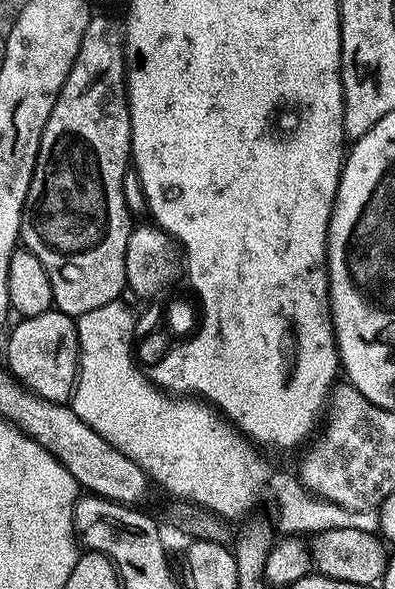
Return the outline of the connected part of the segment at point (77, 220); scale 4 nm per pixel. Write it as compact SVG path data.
M94 16L88 28L84 28L80 52L42 133L20 235L21 245L30 250L32 256L44 264L44 272L48 272L54 306L75 320L84 312L92 312L92 308L104 308L104 304L119 301L122 290L124 294L127 289L124 252L128 252L132 215L126 207L124 176L131 166L124 34L119 23L117 26L110 18Z

